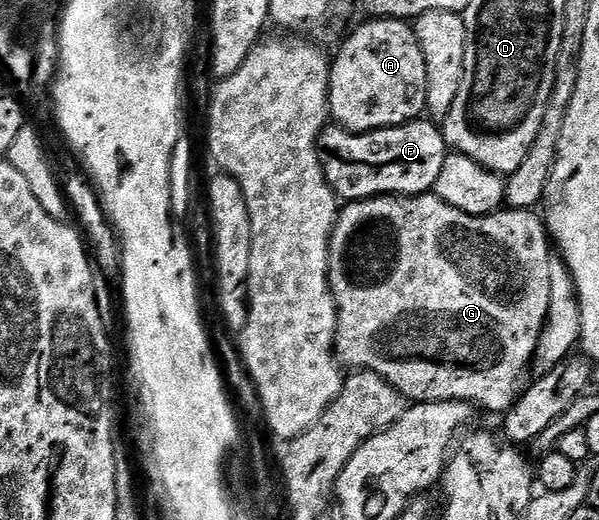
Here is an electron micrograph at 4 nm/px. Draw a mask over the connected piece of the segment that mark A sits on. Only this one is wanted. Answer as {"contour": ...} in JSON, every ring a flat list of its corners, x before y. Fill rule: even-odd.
{"contour":[[397,18,369,19,363,22,364,24,358,27,345,40,336,56,333,55,329,78,329,113,331,119,337,125,340,125,345,128,345,130,355,134,363,134,365,132,372,132,382,128,391,128,393,126,402,126,403,124,413,122,425,113,427,102,427,66,415,29,407,21,398,20]]}

